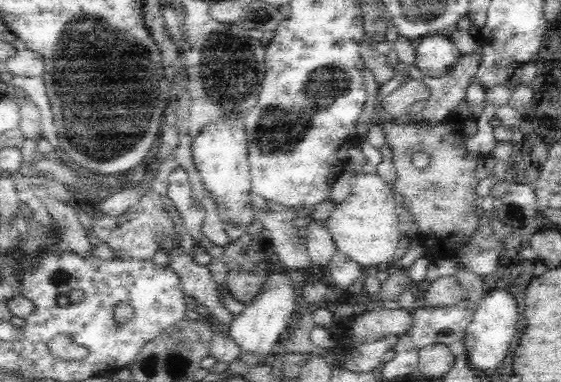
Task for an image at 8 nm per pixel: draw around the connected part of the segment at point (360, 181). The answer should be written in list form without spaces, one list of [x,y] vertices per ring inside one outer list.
[[[356,173],[349,197],[336,204],[325,220],[336,250],[363,268],[391,262],[401,239],[391,185],[376,173]]]

